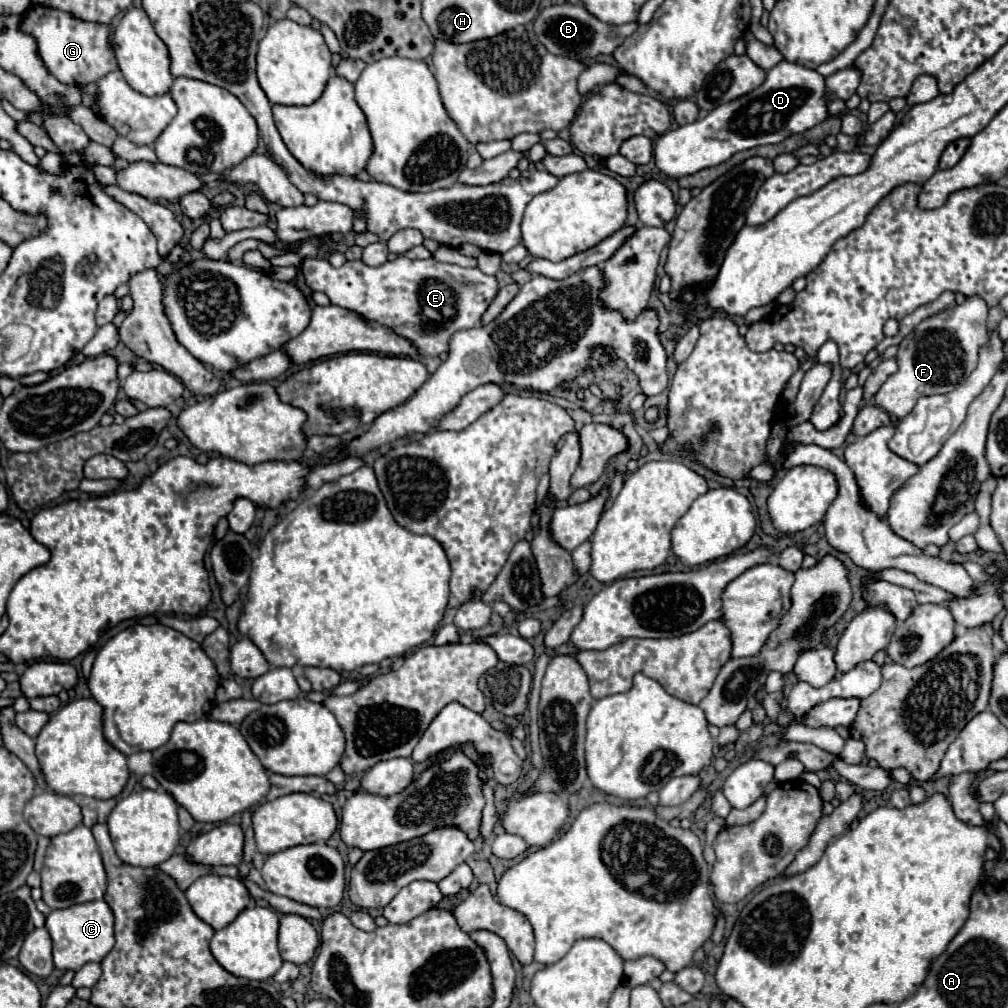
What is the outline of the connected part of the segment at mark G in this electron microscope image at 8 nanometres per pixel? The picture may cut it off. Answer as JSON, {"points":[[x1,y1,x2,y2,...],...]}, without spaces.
{"points":[[30,4,24,14,22,30,32,34,38,40,38,52,46,68,64,84,90,84,106,76,112,70,118,70,112,46,108,44,108,26,82,22,68,12,46,8,40,4]]}

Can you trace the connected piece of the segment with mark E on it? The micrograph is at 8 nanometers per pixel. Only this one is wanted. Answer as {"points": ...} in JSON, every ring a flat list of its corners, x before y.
{"points":[[398,256,394,262,376,268,362,260,348,260,344,266,334,268,324,258,304,258,302,274,308,288,324,292,332,304,352,310,410,340,422,356,446,352,452,334,474,328,498,292,494,276,486,276,478,268,444,264,434,256,428,260]]}

